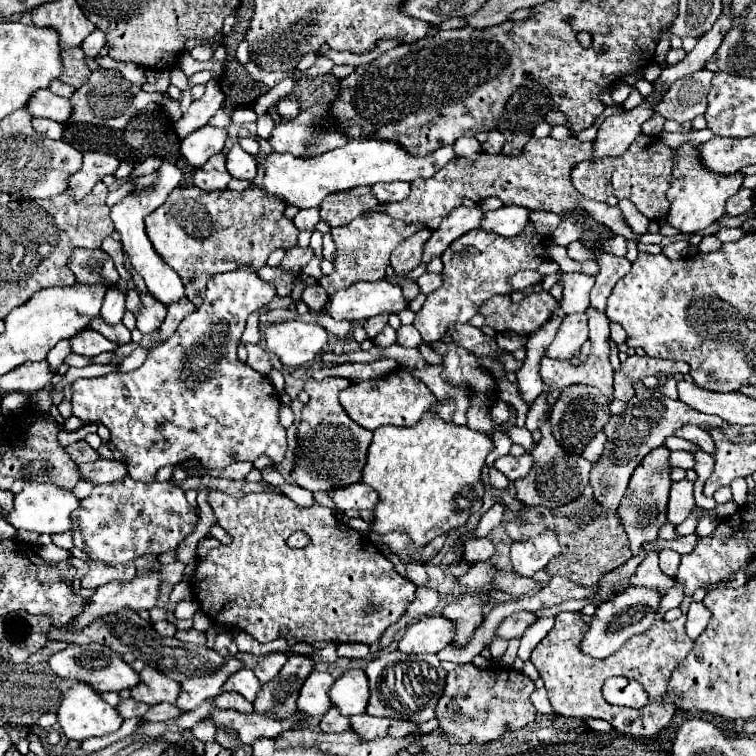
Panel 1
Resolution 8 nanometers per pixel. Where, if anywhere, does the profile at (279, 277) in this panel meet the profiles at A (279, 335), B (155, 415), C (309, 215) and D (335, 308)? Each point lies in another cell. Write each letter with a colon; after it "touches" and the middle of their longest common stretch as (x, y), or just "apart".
A: apart
B: touches (266, 281)
C: apart
D: apart

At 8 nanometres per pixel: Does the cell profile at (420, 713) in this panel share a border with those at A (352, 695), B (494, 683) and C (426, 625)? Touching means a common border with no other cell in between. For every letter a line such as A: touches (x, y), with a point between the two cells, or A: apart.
A: touches (368, 687)
B: touches (440, 695)
C: touches (415, 654)

